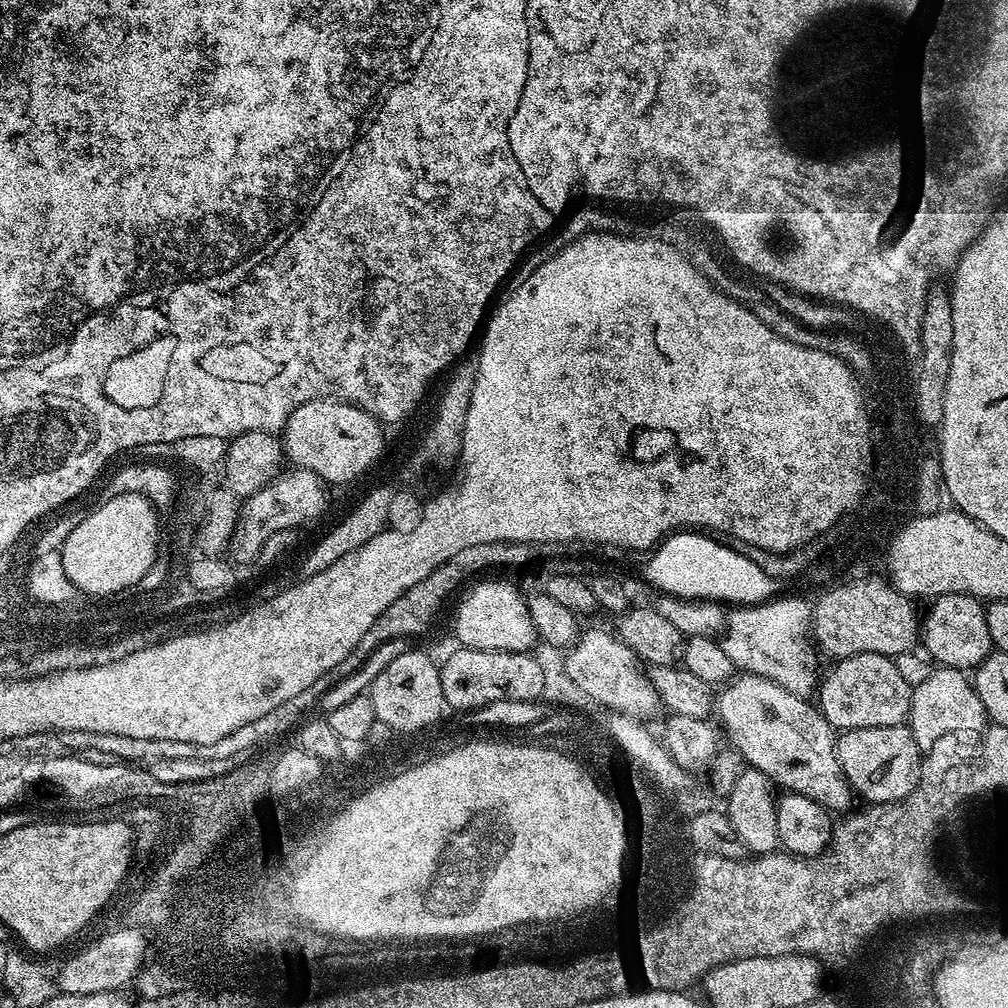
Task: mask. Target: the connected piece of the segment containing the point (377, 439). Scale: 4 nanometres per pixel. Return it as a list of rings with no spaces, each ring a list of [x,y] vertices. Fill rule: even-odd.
[[[325,398],[323,400],[311,400],[302,406],[298,406],[290,414],[288,423],[282,429],[282,447],[289,461],[293,460],[296,468],[305,468],[314,474],[318,474],[321,480],[329,485],[348,484],[351,480],[363,477],[368,469],[364,467],[367,464],[370,468],[371,460],[374,465],[381,459],[382,453],[386,448],[386,437],[380,433],[382,429],[381,421],[371,416],[364,408],[359,408],[357,404],[346,404],[343,400],[333,400]]]

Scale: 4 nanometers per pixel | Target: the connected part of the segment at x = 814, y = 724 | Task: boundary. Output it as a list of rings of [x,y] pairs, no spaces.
[[[740,674],[727,681],[719,689],[717,700],[716,710],[720,724],[724,727],[729,742],[740,751],[741,758],[745,760],[743,763],[747,767],[757,768],[762,774],[769,776],[773,785],[780,787],[781,784],[784,787],[782,789],[789,793],[805,795],[832,814],[844,814],[853,807],[852,787],[842,774],[836,757],[837,733],[826,722],[815,703],[807,704],[809,701],[805,697],[797,696],[795,692],[778,686],[772,680],[751,674]]]

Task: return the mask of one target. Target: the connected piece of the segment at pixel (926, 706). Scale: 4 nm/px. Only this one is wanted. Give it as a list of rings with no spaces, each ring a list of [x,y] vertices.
[[[943,666],[934,670],[919,685],[912,689],[910,714],[907,727],[912,729],[914,742],[921,750],[927,750],[942,735],[954,730],[981,729],[986,723],[982,699],[975,692],[973,681],[957,668]]]

